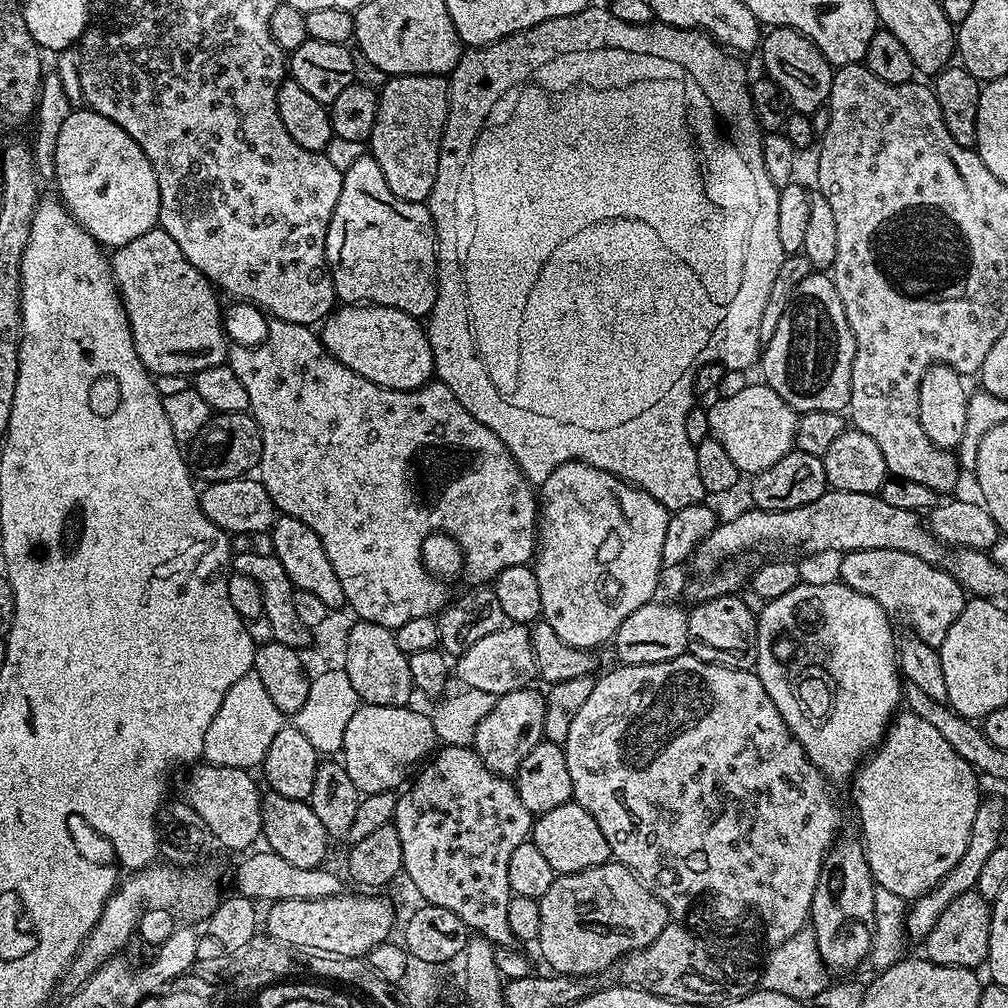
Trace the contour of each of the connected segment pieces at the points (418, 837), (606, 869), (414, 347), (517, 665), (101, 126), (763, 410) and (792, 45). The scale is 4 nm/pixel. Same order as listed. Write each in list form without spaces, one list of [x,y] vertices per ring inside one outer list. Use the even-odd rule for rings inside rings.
[[[451,746],[441,747],[439,751],[415,773],[415,776],[409,783],[409,786],[411,785],[410,788],[404,794],[402,792],[397,797],[395,814],[392,820],[398,830],[398,836],[402,843],[402,870],[405,877],[408,876],[409,880],[416,888],[417,894],[421,896],[419,899],[423,901],[423,903],[442,906],[446,910],[451,910],[454,914],[458,914],[458,918],[462,918],[462,922],[467,928],[475,930],[479,935],[485,936],[493,946],[511,945],[514,937],[510,930],[510,922],[506,918],[506,906],[514,893],[510,886],[510,878],[508,877],[508,863],[510,862],[510,854],[514,854],[514,850],[518,846],[525,844],[529,839],[534,813],[530,810],[526,810],[526,806],[522,806],[522,798],[518,798],[518,790],[516,789],[515,783],[513,783],[509,777],[499,776],[497,772],[491,772],[486,766],[486,762],[482,762],[482,758],[476,753],[475,747],[472,746],[467,748],[454,748]]]
[[[619,862],[599,864],[581,872],[565,872],[557,875],[556,880],[539,899],[542,926],[538,937],[540,956],[549,964],[553,973],[561,976],[580,976],[592,978],[595,972],[607,973],[613,963],[629,952],[650,946],[658,934],[670,922],[667,904],[657,898],[646,887],[640,877],[635,876],[628,867]]]
[[[344,304],[323,321],[318,335],[326,351],[342,366],[393,392],[414,392],[433,379],[436,363],[425,325],[402,310],[377,304]]]
[[[508,622],[494,630],[494,634],[478,638],[478,642],[474,642],[474,646],[467,648],[455,661],[454,676],[461,680],[464,688],[486,690],[486,694],[495,697],[529,687],[537,679],[531,631],[523,624]]]
[[[84,106],[72,110],[59,131],[56,163],[56,186],[59,199],[64,201],[68,215],[79,222],[105,249],[115,250],[142,238],[160,223],[160,191],[158,178],[154,174],[154,166],[146,158],[142,146],[122,130],[110,118],[92,111]]]
[[[750,382],[738,394],[717,399],[717,404],[713,408],[707,409],[708,430],[711,439],[722,442],[722,450],[730,454],[730,462],[738,466],[741,474],[755,474],[774,466],[778,458],[782,458],[786,453],[793,451],[796,443],[796,418],[798,413],[790,407],[772,388],[763,382]]]
[[[772,28],[763,37],[758,48],[758,56],[764,59],[763,71],[783,90],[793,113],[811,114],[825,107],[832,89],[833,65],[827,58],[800,32],[793,28]]]

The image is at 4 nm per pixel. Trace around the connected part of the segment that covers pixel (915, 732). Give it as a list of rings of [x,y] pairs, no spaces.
[[[907,710],[897,711],[883,740],[870,758],[856,769],[851,781],[852,796],[856,799],[856,816],[860,819],[858,832],[877,888],[890,890],[890,894],[898,894],[905,902],[911,902],[930,891],[942,877],[954,870],[954,866],[958,866],[962,854],[966,854],[974,814],[978,814],[982,799],[980,784],[976,779],[976,769],[952,749],[950,742],[946,742],[946,738],[942,738],[942,734],[938,734],[930,722]]]

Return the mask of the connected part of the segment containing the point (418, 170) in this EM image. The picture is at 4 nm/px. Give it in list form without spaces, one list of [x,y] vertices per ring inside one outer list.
[[[443,75],[389,76],[383,82],[384,89],[379,89],[376,101],[370,154],[378,162],[378,170],[382,170],[386,186],[390,186],[390,194],[411,204],[422,204],[427,201],[430,190],[434,190],[434,178],[438,178],[438,154],[448,117],[448,80]]]

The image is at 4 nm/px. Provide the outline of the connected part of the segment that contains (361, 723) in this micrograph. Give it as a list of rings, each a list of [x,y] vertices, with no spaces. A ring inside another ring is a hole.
[[[365,704],[350,718],[340,754],[344,769],[361,795],[399,789],[398,786],[403,781],[404,784],[410,773],[437,747],[438,737],[431,715],[414,709],[412,706],[388,707]]]

